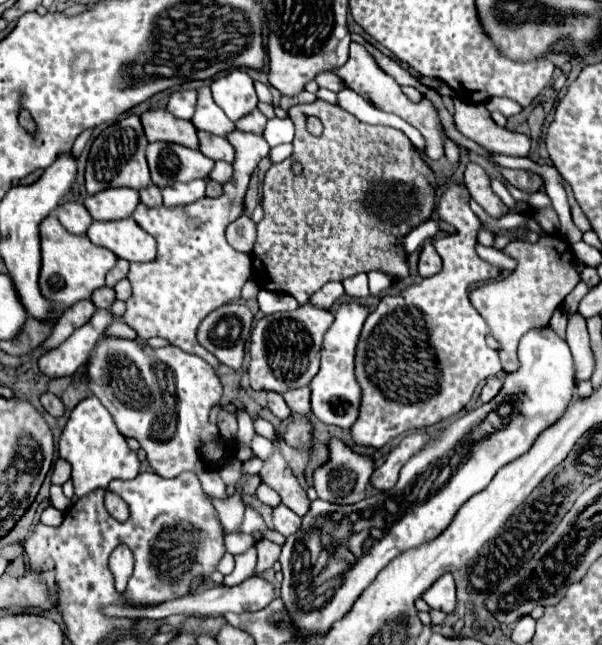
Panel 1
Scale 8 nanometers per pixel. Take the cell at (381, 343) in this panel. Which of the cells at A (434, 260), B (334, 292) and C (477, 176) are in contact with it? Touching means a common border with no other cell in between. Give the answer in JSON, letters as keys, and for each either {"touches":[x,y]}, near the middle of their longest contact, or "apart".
{"A":{"touches":[440,259]},"B":"apart","C":{"touches":[466,189]}}

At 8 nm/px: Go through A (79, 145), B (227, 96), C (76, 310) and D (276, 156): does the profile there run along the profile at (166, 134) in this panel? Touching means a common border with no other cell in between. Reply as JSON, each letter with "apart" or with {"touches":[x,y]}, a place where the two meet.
{"A":"apart","B":"apart","C":"apart","D":"apart"}

